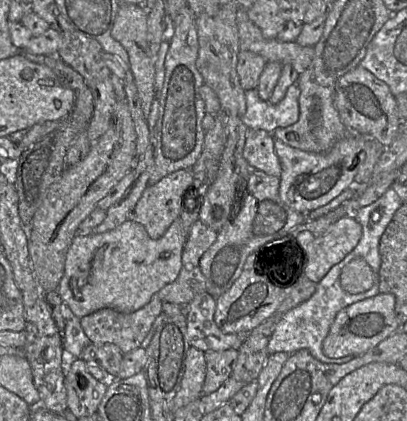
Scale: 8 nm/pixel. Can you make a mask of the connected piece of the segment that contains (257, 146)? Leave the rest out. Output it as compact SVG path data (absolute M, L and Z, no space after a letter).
M248 128L243 156L254 170L280 177L282 167L275 151L274 139L273 134L265 130Z

